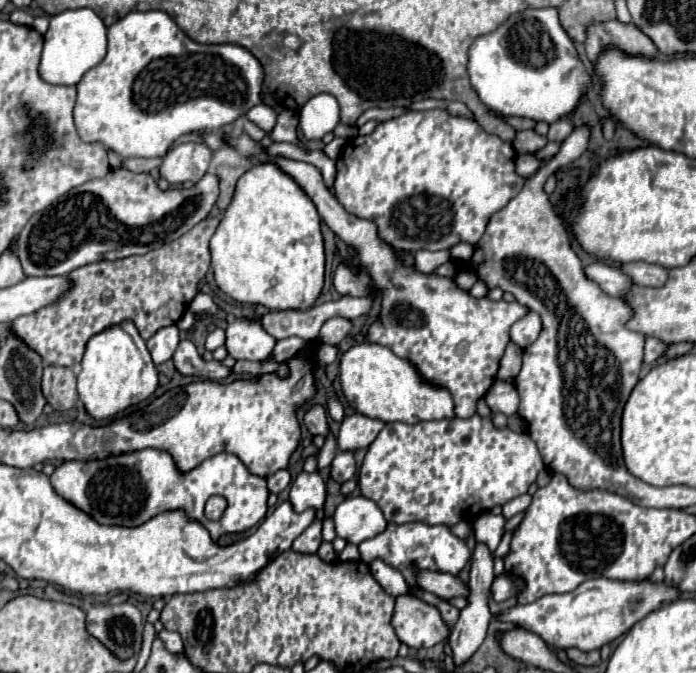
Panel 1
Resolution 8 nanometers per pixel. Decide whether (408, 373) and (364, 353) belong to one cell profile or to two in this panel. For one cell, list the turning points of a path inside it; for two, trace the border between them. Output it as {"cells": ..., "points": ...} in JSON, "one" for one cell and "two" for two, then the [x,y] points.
{"cells":"one","points":[[388,366]]}

